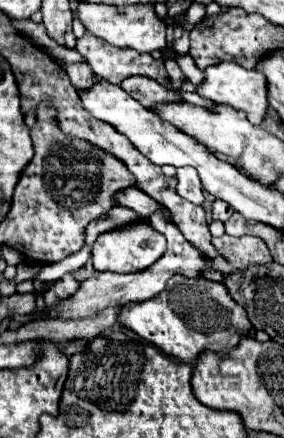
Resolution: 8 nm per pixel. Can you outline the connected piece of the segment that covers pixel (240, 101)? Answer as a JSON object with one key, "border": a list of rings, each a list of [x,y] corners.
{"border":[[[220,63],[214,67],[204,69],[206,73],[206,81],[198,87],[198,93],[206,99],[212,99],[218,105],[230,105],[234,109],[242,109],[248,113],[248,121],[252,125],[260,125],[262,119],[268,113],[268,87],[266,87],[266,79],[264,75],[260,75],[258,71],[248,71],[244,67],[240,67],[238,63]]]}

